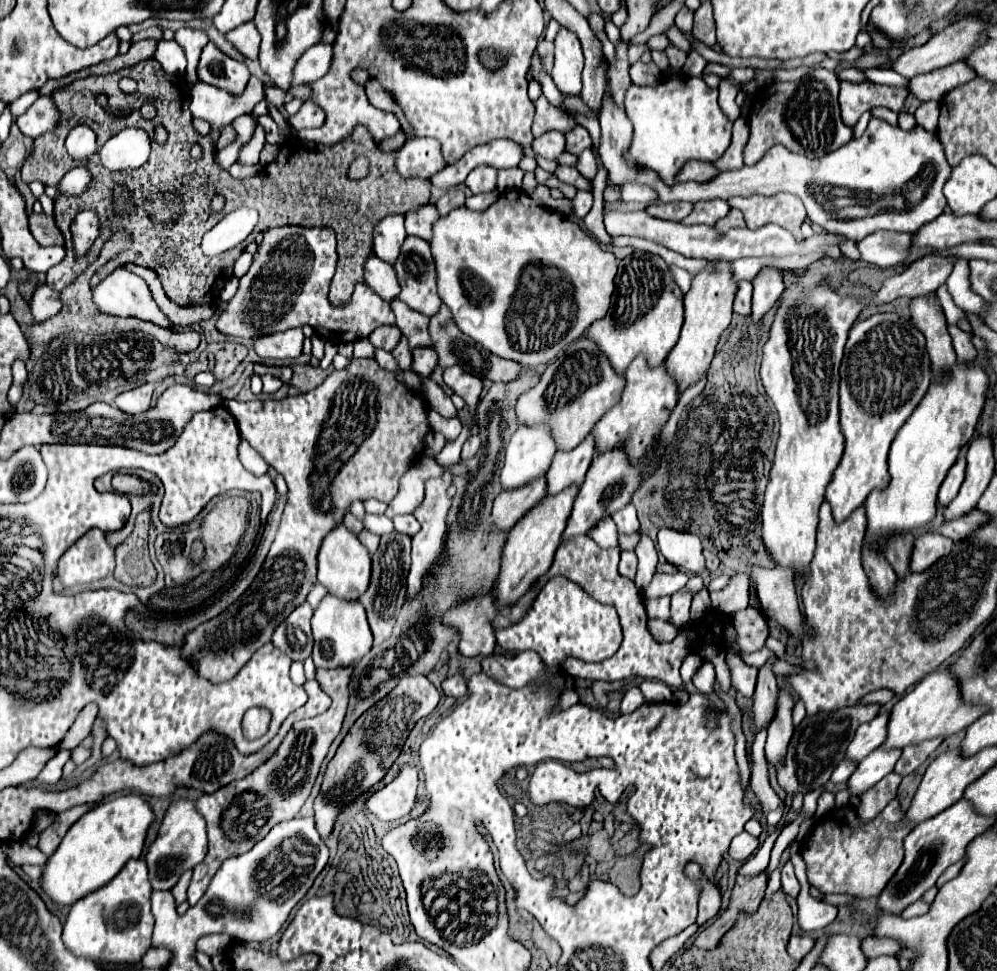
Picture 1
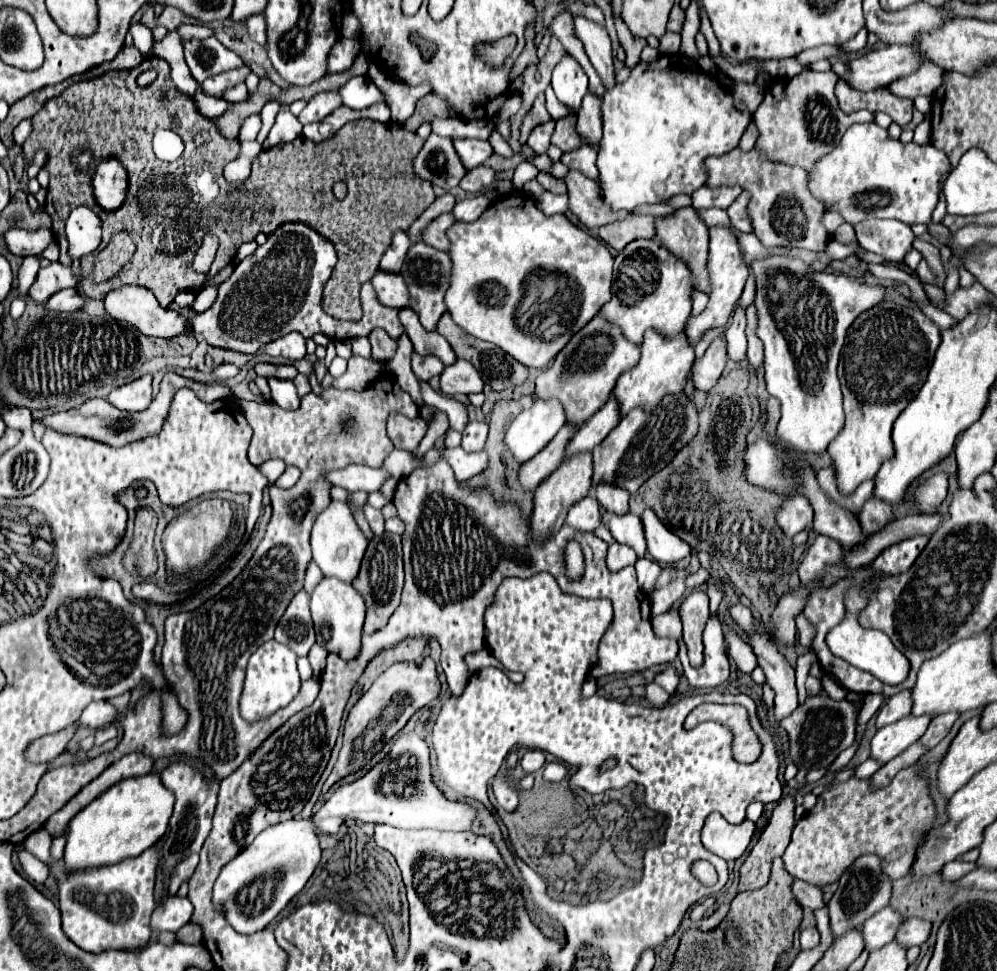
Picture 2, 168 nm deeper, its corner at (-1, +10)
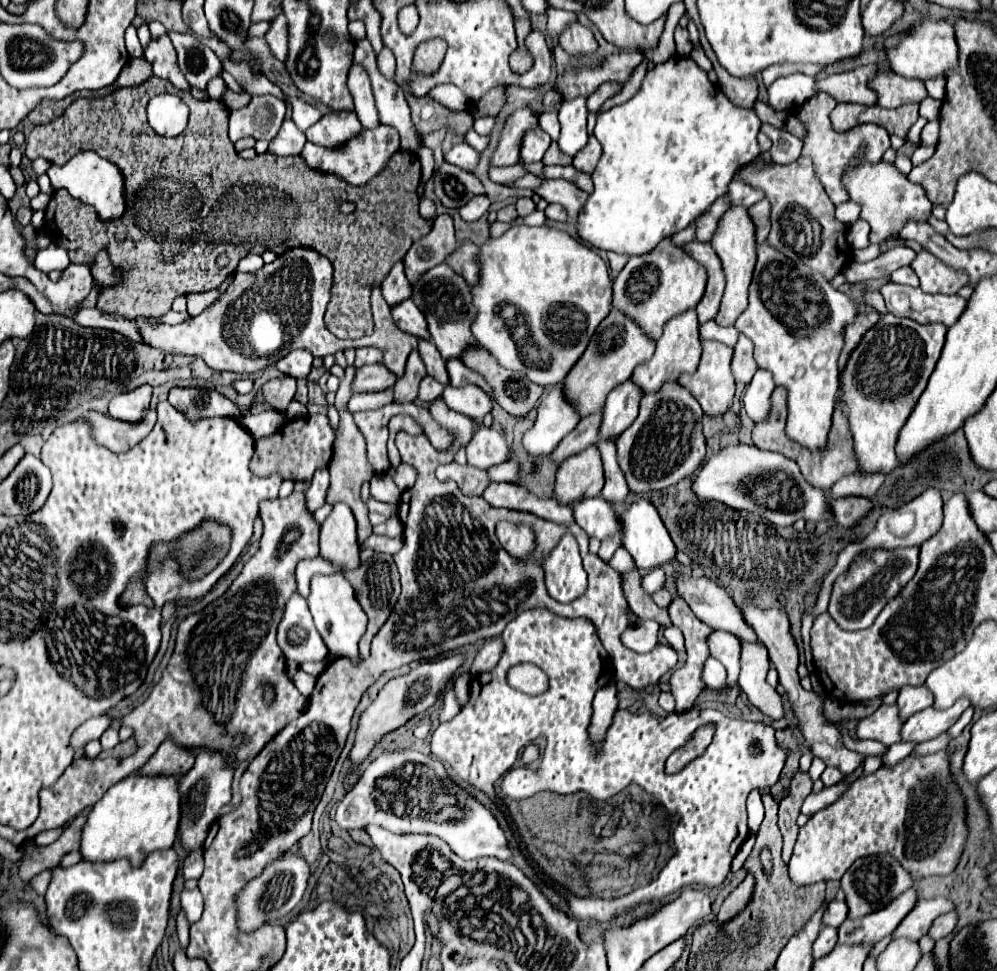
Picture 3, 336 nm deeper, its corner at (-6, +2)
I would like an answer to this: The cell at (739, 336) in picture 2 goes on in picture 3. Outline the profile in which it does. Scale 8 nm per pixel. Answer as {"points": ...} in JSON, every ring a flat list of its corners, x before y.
{"points":[[739,334,739,340,737,340,735,348,733,348,731,368,733,368,735,380,743,382,743,384,749,384,753,374,755,374,755,370,757,370,757,362,753,358,753,344,743,334]]}

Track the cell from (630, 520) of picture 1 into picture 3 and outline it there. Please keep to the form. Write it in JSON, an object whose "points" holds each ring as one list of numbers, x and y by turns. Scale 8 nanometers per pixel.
{"points":[[601,442,597,444,603,456,603,468,605,468,605,486,601,490,601,498,609,500,611,504,621,504,625,502,629,488,623,478,623,472,619,470,617,456,615,456,615,442]]}

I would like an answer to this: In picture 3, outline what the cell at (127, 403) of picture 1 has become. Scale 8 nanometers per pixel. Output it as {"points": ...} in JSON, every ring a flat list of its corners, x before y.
{"points":[[139,386,131,392,119,394,109,402,109,416,125,422,137,422,149,412,151,386]]}

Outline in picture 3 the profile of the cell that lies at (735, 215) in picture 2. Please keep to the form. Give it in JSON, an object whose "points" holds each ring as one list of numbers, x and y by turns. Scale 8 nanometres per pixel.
{"points":[[759,200,757,204,753,204,749,210,749,216,755,224,755,236,757,236,757,244,761,246,765,242,765,236,769,234,769,200]]}

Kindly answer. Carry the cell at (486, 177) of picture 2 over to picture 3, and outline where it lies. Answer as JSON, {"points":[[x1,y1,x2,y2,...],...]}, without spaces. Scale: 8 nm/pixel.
{"points":[[477,194,459,210,459,214,461,214,463,220,473,222,473,220,479,220,487,212,489,204,491,204,491,200,489,200,487,194]]}

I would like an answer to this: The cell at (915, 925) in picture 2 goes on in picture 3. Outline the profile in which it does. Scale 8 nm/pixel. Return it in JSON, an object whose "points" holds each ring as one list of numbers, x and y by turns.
{"points":[[957,912,941,914,941,916,937,916,937,918,933,920,933,924,931,924,931,928,929,928,927,936,929,936,929,938,933,938,933,940,939,940,939,938,947,936,949,932,953,932,955,924,957,924]]}

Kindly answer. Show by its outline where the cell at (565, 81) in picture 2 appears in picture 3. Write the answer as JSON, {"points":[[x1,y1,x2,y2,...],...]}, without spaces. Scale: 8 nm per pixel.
{"points":[[587,96,567,98,561,104,561,136,557,142,559,148,569,156,575,156,577,150,581,150,587,144,587,114]]}

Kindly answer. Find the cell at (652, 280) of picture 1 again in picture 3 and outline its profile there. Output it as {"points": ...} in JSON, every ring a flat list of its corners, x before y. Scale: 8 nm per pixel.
{"points":[[663,240,643,256,631,256,613,282,613,310,631,318,651,340,659,340,661,328,673,316,697,306,705,292,707,272,681,248]]}

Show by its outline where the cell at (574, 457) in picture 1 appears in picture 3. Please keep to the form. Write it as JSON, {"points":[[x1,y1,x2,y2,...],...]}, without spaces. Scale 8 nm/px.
{"points":[[627,380,613,388,603,408,603,420,599,428,599,440,613,440,637,418,641,390]]}

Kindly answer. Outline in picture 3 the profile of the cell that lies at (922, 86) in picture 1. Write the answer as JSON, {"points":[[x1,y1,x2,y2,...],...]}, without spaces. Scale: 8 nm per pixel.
{"points":[[881,72,871,80,871,88,879,92,877,104,883,108,897,108,901,104,919,104,927,98,927,88,917,78,903,78,893,72]]}

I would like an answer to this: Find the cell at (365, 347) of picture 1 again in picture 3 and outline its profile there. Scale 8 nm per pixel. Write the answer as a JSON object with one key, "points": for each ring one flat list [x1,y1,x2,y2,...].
{"points":[[359,348,357,350,357,358,355,358,355,366,363,366,363,364,377,364,383,360,383,354,379,348]]}

